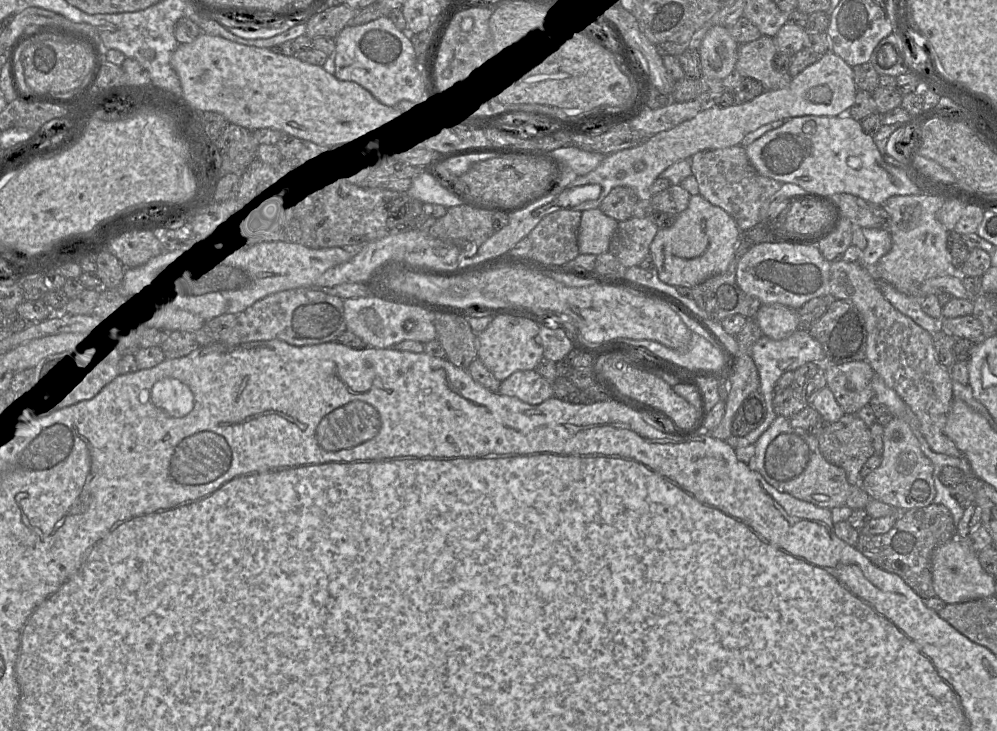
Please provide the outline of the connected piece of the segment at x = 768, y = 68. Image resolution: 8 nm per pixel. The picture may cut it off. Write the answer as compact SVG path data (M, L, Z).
M766 35L739 44L735 70L742 77L759 81L765 90L788 87L792 77L787 71L779 71L773 66L773 58L777 51L773 37Z

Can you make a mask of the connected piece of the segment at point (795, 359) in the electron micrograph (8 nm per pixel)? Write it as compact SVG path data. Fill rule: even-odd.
M798 329L789 337L782 340L774 340L763 335L752 346L752 358L756 364L756 367L760 376L760 391L764 395L767 405L767 416L764 422L751 431L746 436L731 435L726 442L733 448L745 447L750 444L755 444L760 436L772 425L776 417L778 416L774 407L773 399L775 397L775 384L778 379L788 371L795 371L802 365L808 362L817 362L824 364L825 354L821 344L811 336L808 329Z

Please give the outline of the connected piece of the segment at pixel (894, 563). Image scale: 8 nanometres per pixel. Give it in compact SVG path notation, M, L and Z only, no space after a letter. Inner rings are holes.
M932 503L902 511L893 527L883 534L859 534L855 547L879 568L899 575L922 599L936 596L931 574L933 551L956 536L957 525L949 509Z

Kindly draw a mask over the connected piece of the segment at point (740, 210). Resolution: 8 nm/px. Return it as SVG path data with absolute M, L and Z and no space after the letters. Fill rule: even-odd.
M742 144L696 153L691 158L691 171L698 182L699 194L711 204L722 208L730 214L742 232L754 227L760 219L760 209L763 203L779 191L783 185L777 180L761 175L754 168L747 156L746 148Z

